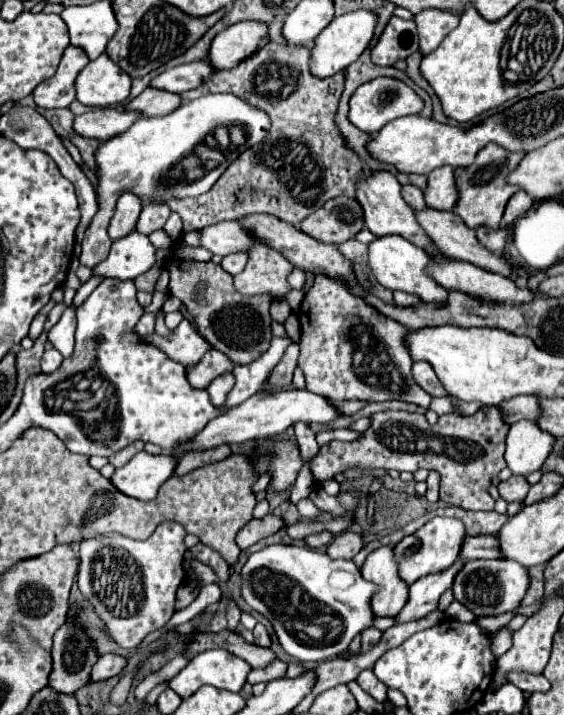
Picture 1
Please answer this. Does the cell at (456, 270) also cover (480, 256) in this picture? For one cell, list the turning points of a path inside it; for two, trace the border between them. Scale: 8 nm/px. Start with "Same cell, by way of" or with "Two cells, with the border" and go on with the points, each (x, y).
Two cells, with the border (447, 258), (463, 261), (464, 263), (472, 263), (472, 265), (484, 269), (484, 271), (516, 279)

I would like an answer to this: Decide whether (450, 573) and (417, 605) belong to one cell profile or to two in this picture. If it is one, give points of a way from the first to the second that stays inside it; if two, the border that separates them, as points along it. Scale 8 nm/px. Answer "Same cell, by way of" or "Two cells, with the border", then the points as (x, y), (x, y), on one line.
Same cell, by way of (417, 604)

